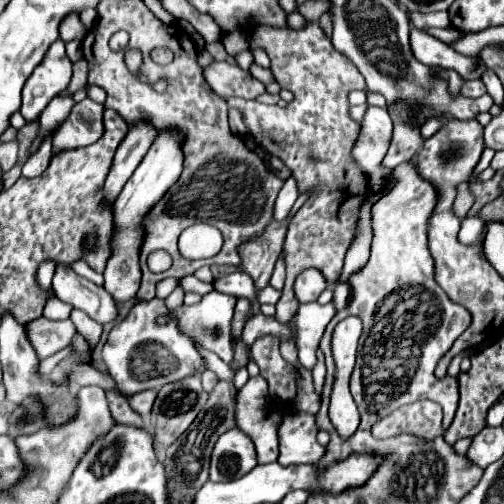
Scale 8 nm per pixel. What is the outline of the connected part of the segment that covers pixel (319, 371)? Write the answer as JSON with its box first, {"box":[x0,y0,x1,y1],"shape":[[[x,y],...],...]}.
{"box":[312,348,326,397],"shape":[[[318,348],[316,352],[317,363],[312,370],[313,383],[315,386],[315,392],[321,397],[322,389],[326,376],[326,365],[325,365],[325,357],[320,348]]]}

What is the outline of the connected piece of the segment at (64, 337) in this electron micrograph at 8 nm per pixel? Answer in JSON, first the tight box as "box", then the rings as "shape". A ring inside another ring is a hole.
{"box":[27,318,77,360],"shape":[[[39,318],[27,326],[29,326],[29,342],[33,344],[39,360],[53,356],[61,348],[69,346],[77,332],[71,320],[51,322],[47,318]]]}

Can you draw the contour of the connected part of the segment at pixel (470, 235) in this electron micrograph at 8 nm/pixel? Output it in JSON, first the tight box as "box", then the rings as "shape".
{"box":[459,216,483,244],"shape":[[[467,216],[461,220],[461,230],[459,230],[459,240],[463,244],[475,244],[481,236],[483,222],[477,216]]]}

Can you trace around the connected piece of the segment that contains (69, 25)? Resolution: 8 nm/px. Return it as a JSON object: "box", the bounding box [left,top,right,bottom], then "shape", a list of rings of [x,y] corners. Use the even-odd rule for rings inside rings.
{"box":[59,14,87,42],"shape":[[[75,14],[75,16],[67,16],[67,18],[61,22],[59,32],[61,32],[61,38],[63,38],[65,42],[71,42],[71,40],[75,40],[75,38],[83,38],[87,30],[85,30],[85,26],[81,24],[79,14]]]}

